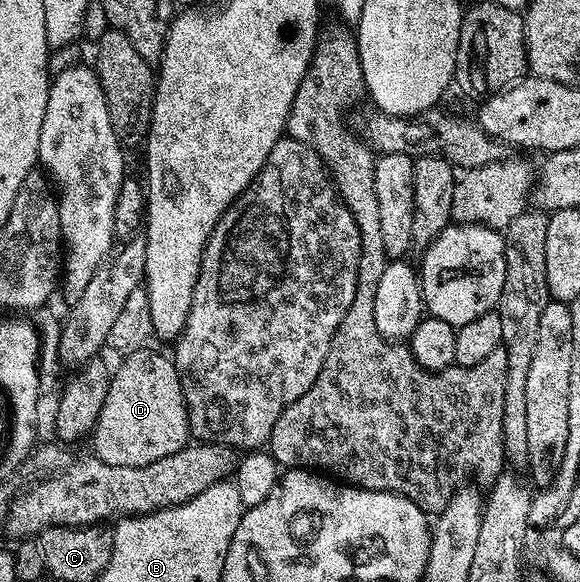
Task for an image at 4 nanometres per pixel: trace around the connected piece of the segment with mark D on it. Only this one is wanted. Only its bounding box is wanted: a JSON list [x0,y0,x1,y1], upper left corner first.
[90,346,189,465]

